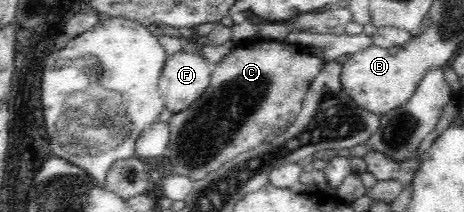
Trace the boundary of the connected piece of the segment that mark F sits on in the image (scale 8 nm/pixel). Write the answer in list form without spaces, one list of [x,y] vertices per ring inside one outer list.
[[[181,50],[168,56],[158,79],[165,107],[173,113],[188,108],[208,87],[212,65],[197,54]]]

